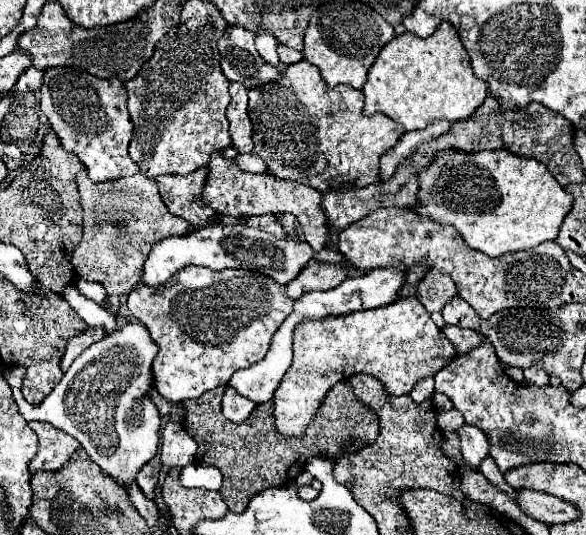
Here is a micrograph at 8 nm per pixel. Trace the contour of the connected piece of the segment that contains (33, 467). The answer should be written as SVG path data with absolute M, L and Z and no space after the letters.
M29 422L29 426L39 436L39 452L29 462L31 474L37 470L59 470L79 448L79 442L73 436L61 432L49 422Z

